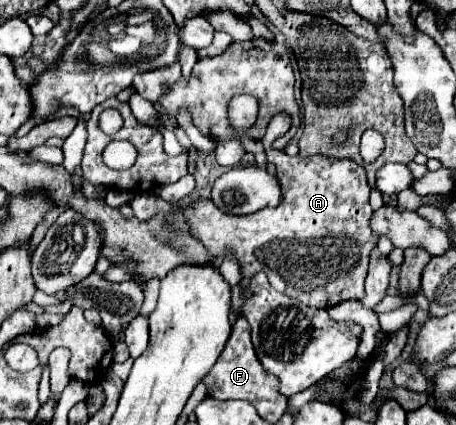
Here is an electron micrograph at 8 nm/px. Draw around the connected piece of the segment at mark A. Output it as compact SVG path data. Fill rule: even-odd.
M280 113L273 117L262 139L266 158L276 167L277 178L283 189L283 199L275 209L263 209L251 215L227 215L221 213L209 199L195 199L189 207L175 207L155 195L139 193L131 201L131 209L139 221L147 221L157 213L185 213L185 221L189 225L189 233L199 239L209 255L215 259L223 259L227 253L233 253L241 267L241 281L233 287L231 293L243 293L249 285L249 279L265 271L271 279L271 285L277 287L277 291L289 295L291 299L297 299L301 303L309 303L309 307L321 307L329 309L345 299L361 299L363 297L363 281L367 275L369 265L369 251L377 247L377 235L371 233L367 227L367 219L371 217L373 209L369 205L369 191L365 169L353 159L333 159L325 155L311 155L311 157L289 157L284 150L276 150L271 147L272 142L284 135L291 126L291 118L286 113Z

